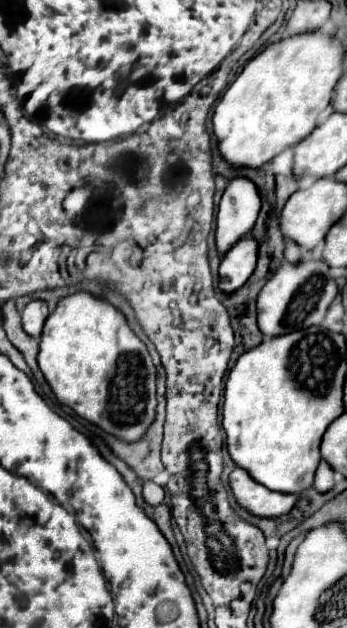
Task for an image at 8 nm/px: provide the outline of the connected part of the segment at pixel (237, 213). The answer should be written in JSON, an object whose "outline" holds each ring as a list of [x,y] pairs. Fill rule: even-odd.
{"outline":[[[235,177],[227,185],[217,211],[217,247],[225,253],[251,231],[261,209],[257,185],[247,177]]]}

